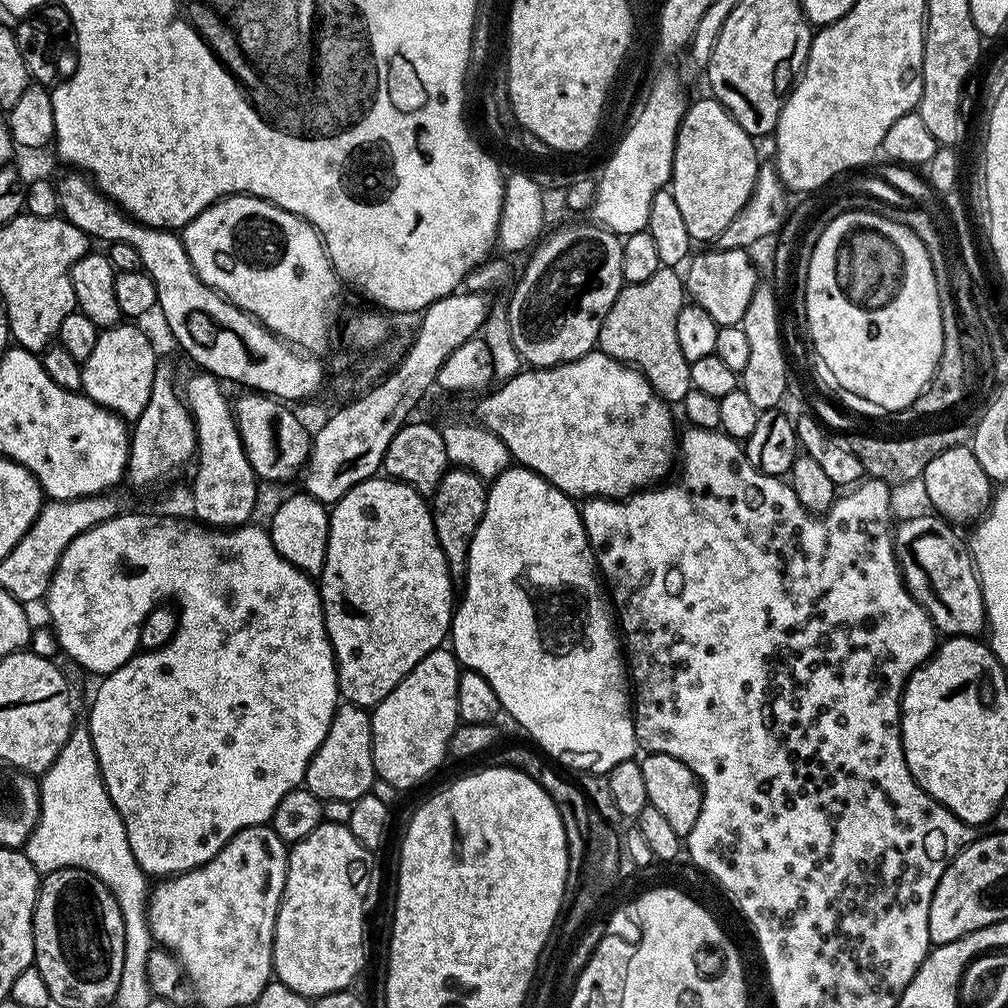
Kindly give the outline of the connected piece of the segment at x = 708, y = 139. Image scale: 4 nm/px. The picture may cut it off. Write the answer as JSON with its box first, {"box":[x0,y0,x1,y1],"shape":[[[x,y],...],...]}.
{"box":[670,98,761,241],"shape":[[[707,98],[708,100],[696,100],[687,105],[684,110],[684,117],[680,123],[678,130],[678,138],[676,139],[676,149],[674,150],[674,162],[672,163],[672,178],[670,181],[670,190],[674,194],[674,202],[678,202],[678,210],[682,213],[683,220],[686,221],[686,230],[690,230],[693,241],[700,240],[715,241],[721,234],[722,230],[726,230],[730,226],[730,222],[734,222],[734,218],[746,206],[746,202],[751,198],[752,192],[756,189],[756,172],[760,169],[761,161],[756,160],[756,148],[753,137],[746,134],[746,130],[742,130],[742,126],[738,126],[738,122],[734,122],[734,118],[726,111],[723,106],[717,102],[715,98]]]}

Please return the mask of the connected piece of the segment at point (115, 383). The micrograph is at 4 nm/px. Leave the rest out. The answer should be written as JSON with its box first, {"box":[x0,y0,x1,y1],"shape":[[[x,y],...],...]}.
{"box":[82,322,158,422],"shape":[[[121,322],[112,328],[106,328],[98,334],[98,342],[94,342],[94,350],[90,353],[90,358],[82,361],[82,392],[89,396],[98,406],[107,408],[110,412],[115,412],[121,416],[125,422],[135,422],[146,410],[146,402],[150,402],[150,386],[154,386],[154,370],[158,363],[156,348],[152,345],[152,340],[140,328],[135,328],[135,323]]]}

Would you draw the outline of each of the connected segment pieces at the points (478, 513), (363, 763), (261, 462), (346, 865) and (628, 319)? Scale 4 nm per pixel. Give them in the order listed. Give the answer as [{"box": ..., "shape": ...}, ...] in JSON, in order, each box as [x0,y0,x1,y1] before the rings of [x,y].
[{"box":[430,466,487,581],"shape":[[[455,466],[449,467],[444,473],[442,482],[438,482],[436,491],[430,497],[434,530],[438,534],[438,542],[442,546],[442,554],[446,558],[453,581],[463,581],[464,573],[468,571],[470,542],[474,538],[474,530],[478,530],[478,522],[482,522],[482,514],[486,514],[487,497],[485,481],[468,468]]]},{"box":[303,703,377,802],"shape":[[[341,703],[330,722],[330,730],[326,730],[326,738],[322,738],[322,746],[310,758],[308,769],[304,775],[303,787],[316,795],[322,802],[325,800],[357,800],[373,791],[372,783],[377,783],[374,766],[374,750],[372,749],[372,718],[369,709],[359,708],[356,704]]]},{"box":[235,394,312,481],"shape":[[[244,394],[240,401],[235,401],[236,427],[240,430],[246,458],[250,458],[250,466],[261,481],[288,480],[299,474],[303,464],[309,463],[312,436],[288,408],[291,407],[285,401],[263,394]]]},{"box":[272,822,372,998],"shape":[[[322,822],[306,838],[288,848],[288,873],[272,943],[272,970],[275,979],[290,986],[290,990],[315,998],[353,987],[352,979],[364,968],[364,895],[372,872],[368,860],[371,860],[369,852],[350,834],[347,824]]]},{"box":[599,266,693,402],"shape":[[[661,266],[646,282],[625,283],[602,322],[599,351],[641,372],[665,402],[682,402],[693,388],[690,361],[678,346],[678,314],[686,303],[686,280],[676,268]]]}]

